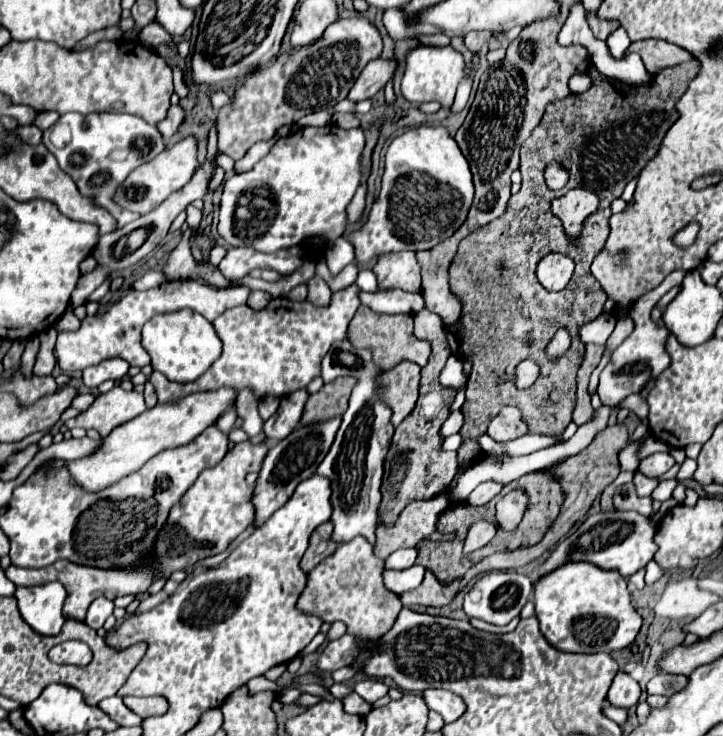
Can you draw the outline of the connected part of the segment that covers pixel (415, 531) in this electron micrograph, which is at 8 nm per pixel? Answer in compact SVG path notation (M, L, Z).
M436 496L424 502L410 502L393 526L380 524L376 530L374 554L386 558L398 548L412 548L434 532L438 516L448 508L448 496Z

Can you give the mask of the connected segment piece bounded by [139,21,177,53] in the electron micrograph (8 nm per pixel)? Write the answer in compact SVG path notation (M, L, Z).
M152 21L142 29L139 40L144 46L149 46L151 48L156 48L160 44L166 43L177 53L177 46L173 42L170 34L168 34L156 21Z

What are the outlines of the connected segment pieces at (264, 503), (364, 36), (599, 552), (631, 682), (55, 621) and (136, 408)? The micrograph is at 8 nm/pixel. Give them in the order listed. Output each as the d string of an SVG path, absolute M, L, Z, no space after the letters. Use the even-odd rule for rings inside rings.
M340 418L312 424L312 426L298 426L290 436L286 436L282 442L278 442L276 446L268 450L260 476L256 480L254 492L252 492L252 504L256 512L254 522L252 522L254 528L260 528L280 506L284 506L290 500L296 486L316 472L318 464L324 460L324 456L328 454L334 442L338 426L340 426Z
M358 16L336 20L326 28L326 40L322 34L314 44L280 54L270 66L258 68L244 80L236 90L232 104L218 110L218 150L232 160L240 160L250 146L270 140L282 124L298 122L310 112L332 110L348 96L358 74L370 60L378 58L380 52L382 36L368 18Z
M598 512L594 516L588 516L574 534L560 540L538 572L540 576L544 576L550 570L556 570L562 562L586 560L604 570L616 568L624 578L628 578L646 568L646 564L654 558L658 548L658 544L654 542L654 534L656 524L652 522L652 516L642 516L638 512Z
M620 670L608 690L608 702L612 706L620 708L630 708L638 702L640 698L640 684L624 670Z
M48 582L44 586L18 588L16 600L22 618L42 636L56 636L66 616L62 614L62 606L66 600L66 590L60 582Z
M114 386L106 394L98 394L88 410L80 412L76 418L68 420L66 426L74 428L94 428L100 436L110 434L112 428L136 418L146 410L144 396L140 392L126 392L120 386Z

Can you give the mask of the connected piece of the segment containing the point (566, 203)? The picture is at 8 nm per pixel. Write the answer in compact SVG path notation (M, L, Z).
M584 188L568 190L566 194L552 200L552 212L560 218L564 230L572 236L580 234L584 218L592 214L596 208L598 208L598 196Z

